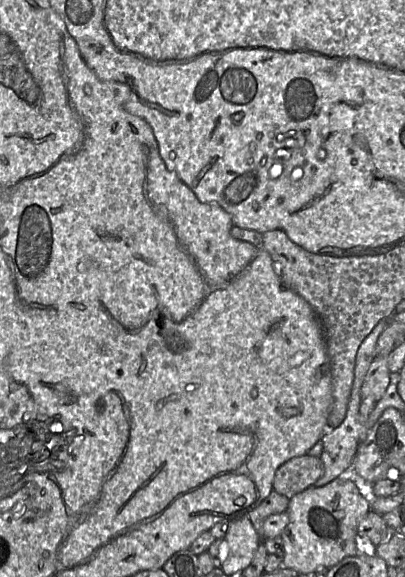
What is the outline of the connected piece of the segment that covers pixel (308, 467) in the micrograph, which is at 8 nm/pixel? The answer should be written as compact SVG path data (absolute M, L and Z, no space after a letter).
M309 454L296 456L283 463L276 471L273 490L288 497L314 486L324 474L324 464L320 457Z

